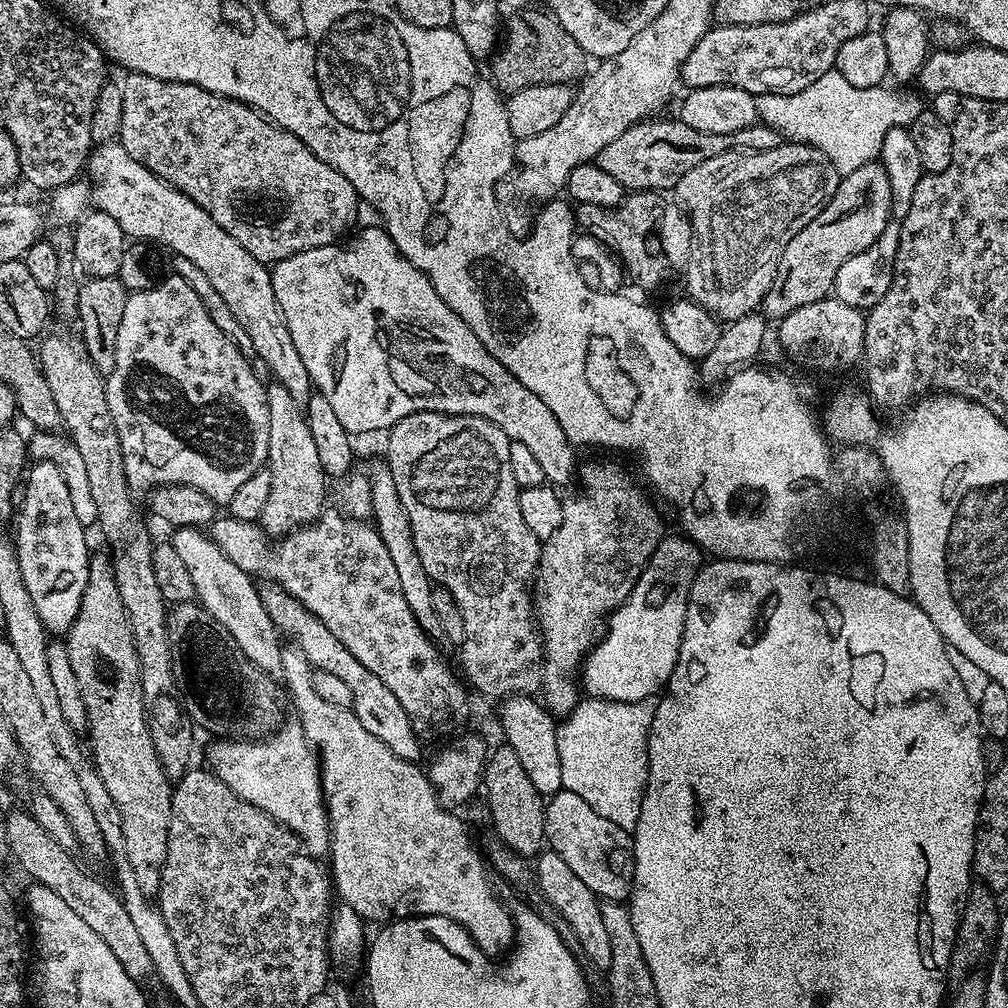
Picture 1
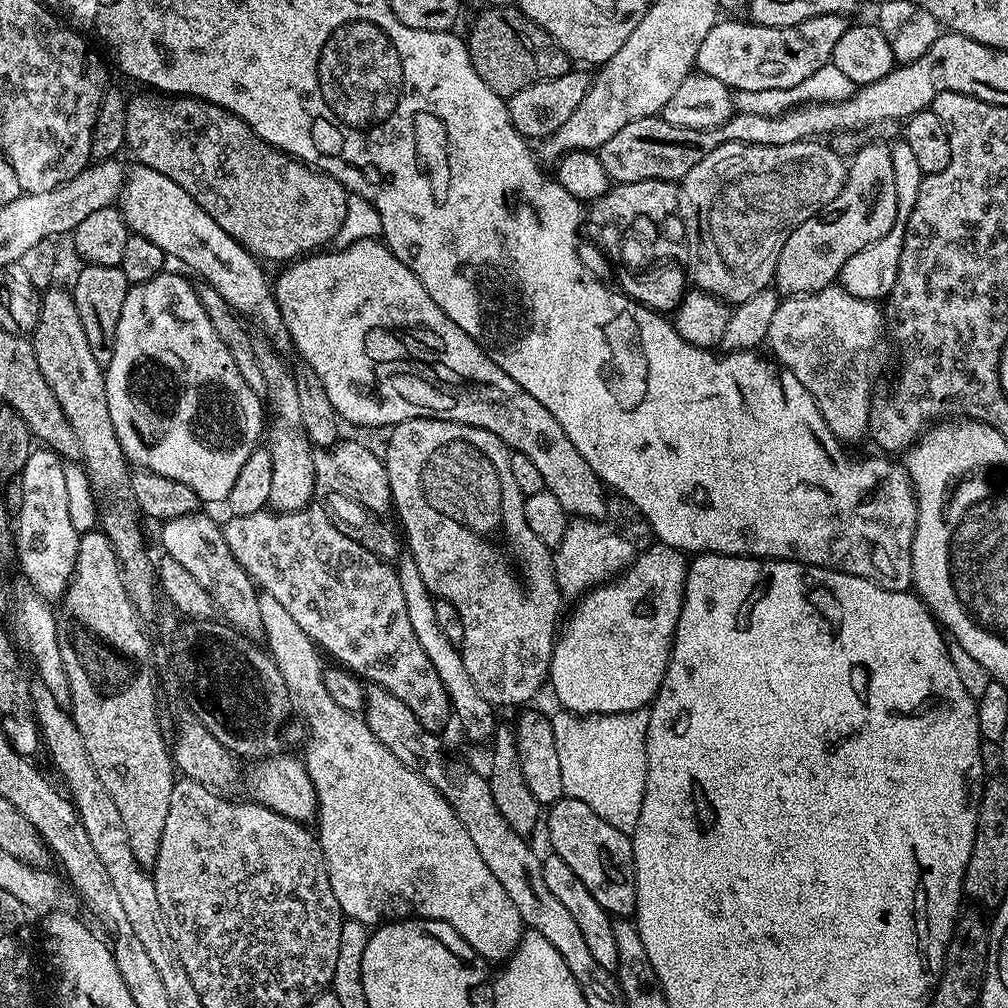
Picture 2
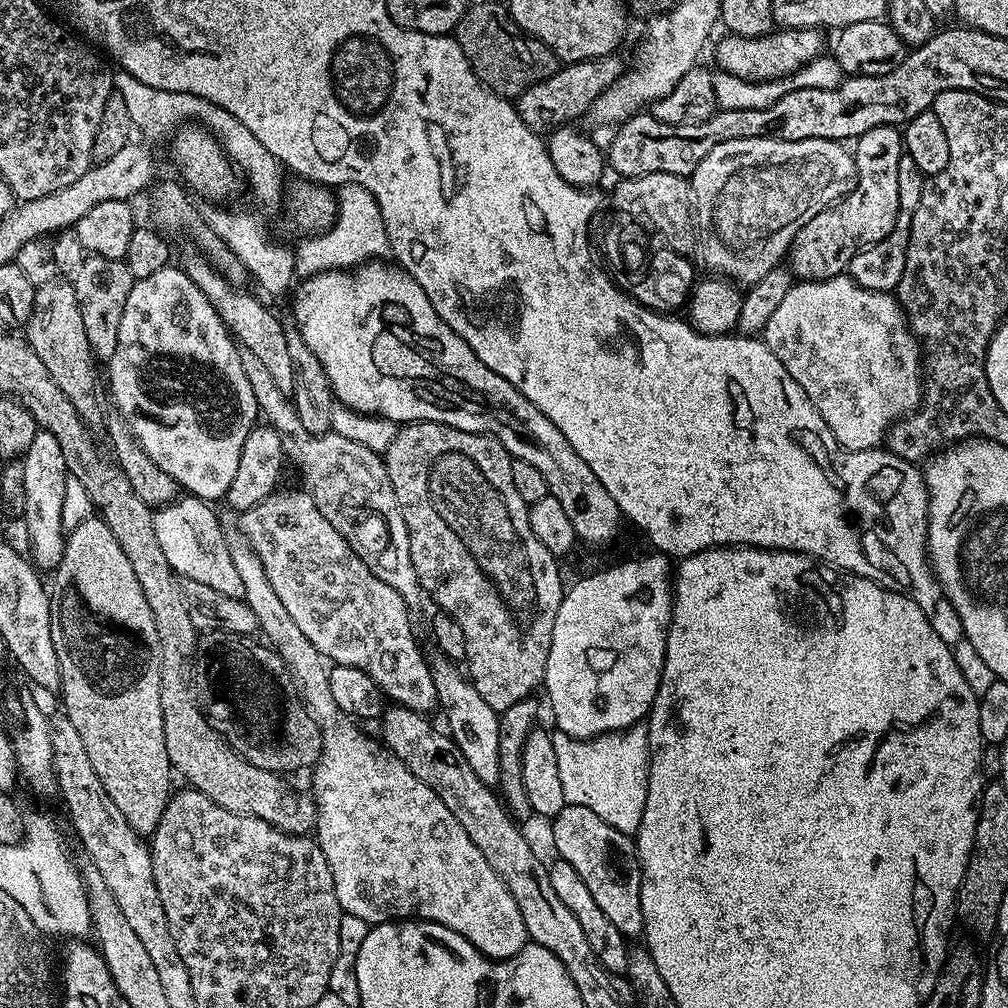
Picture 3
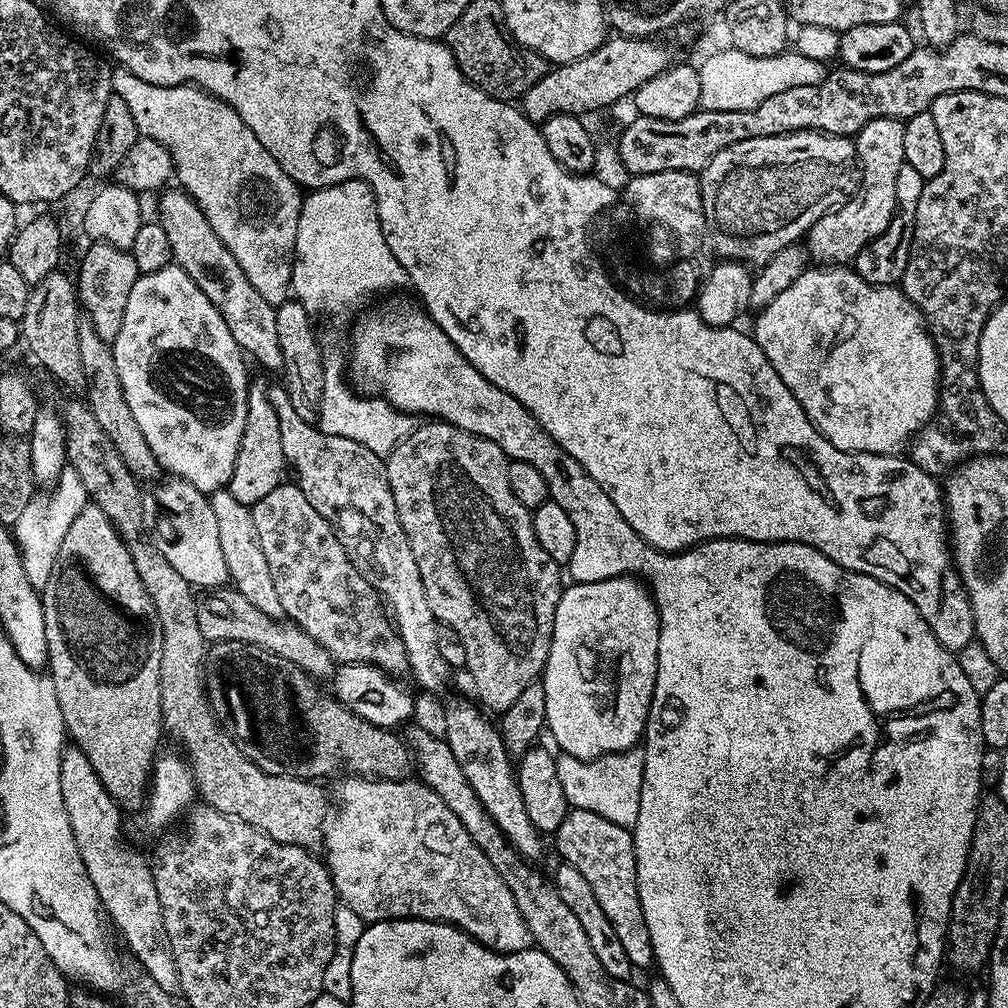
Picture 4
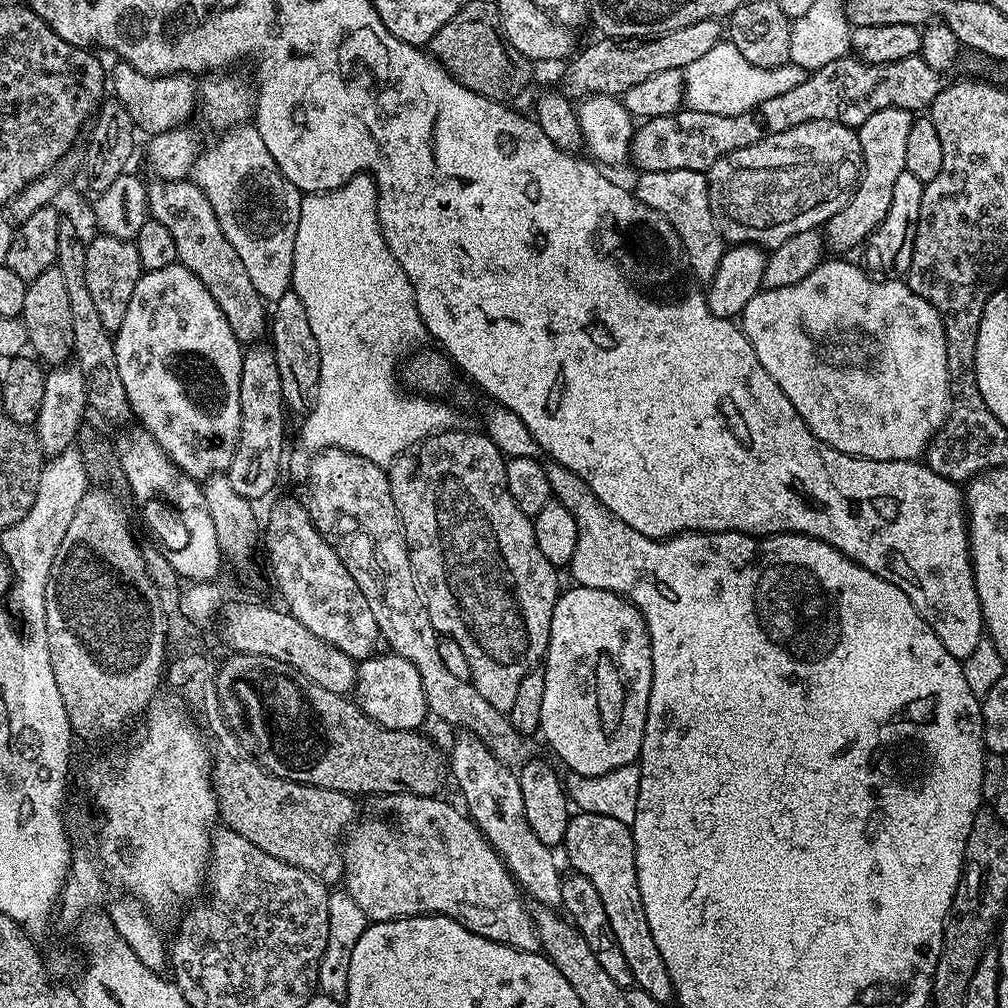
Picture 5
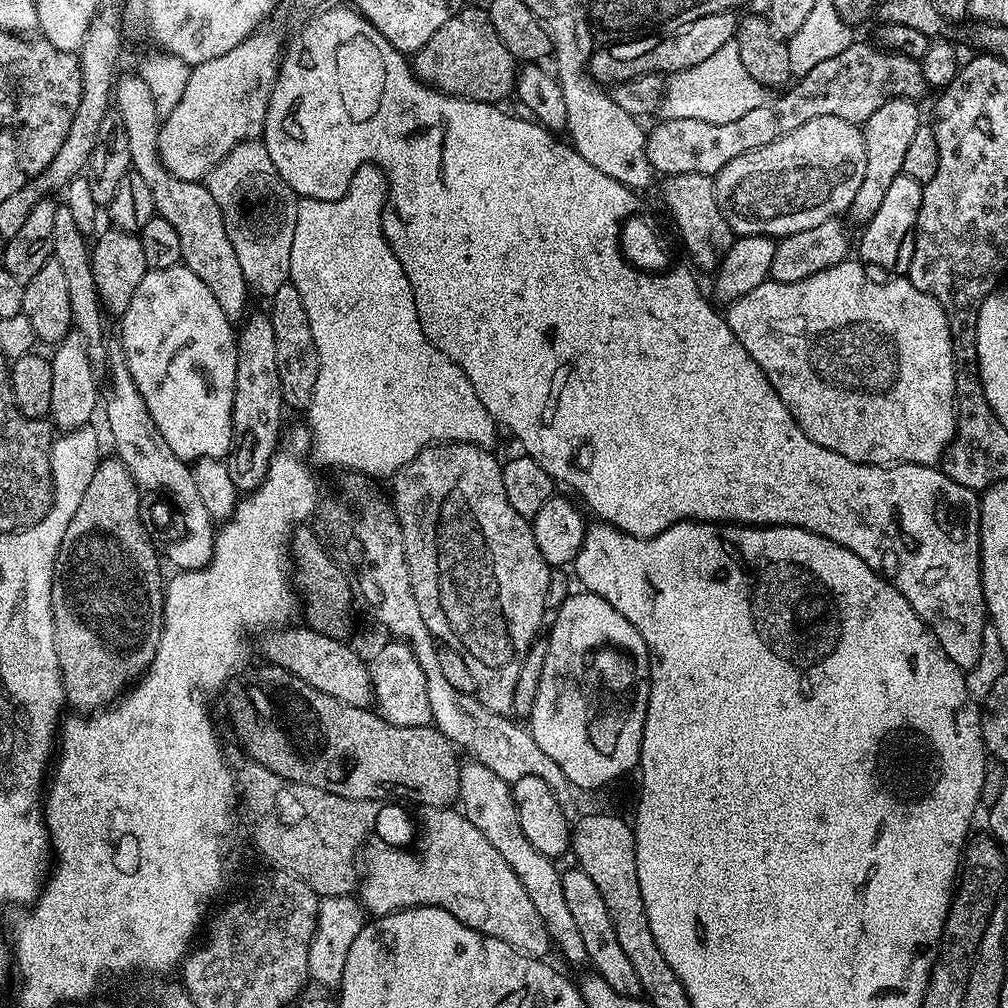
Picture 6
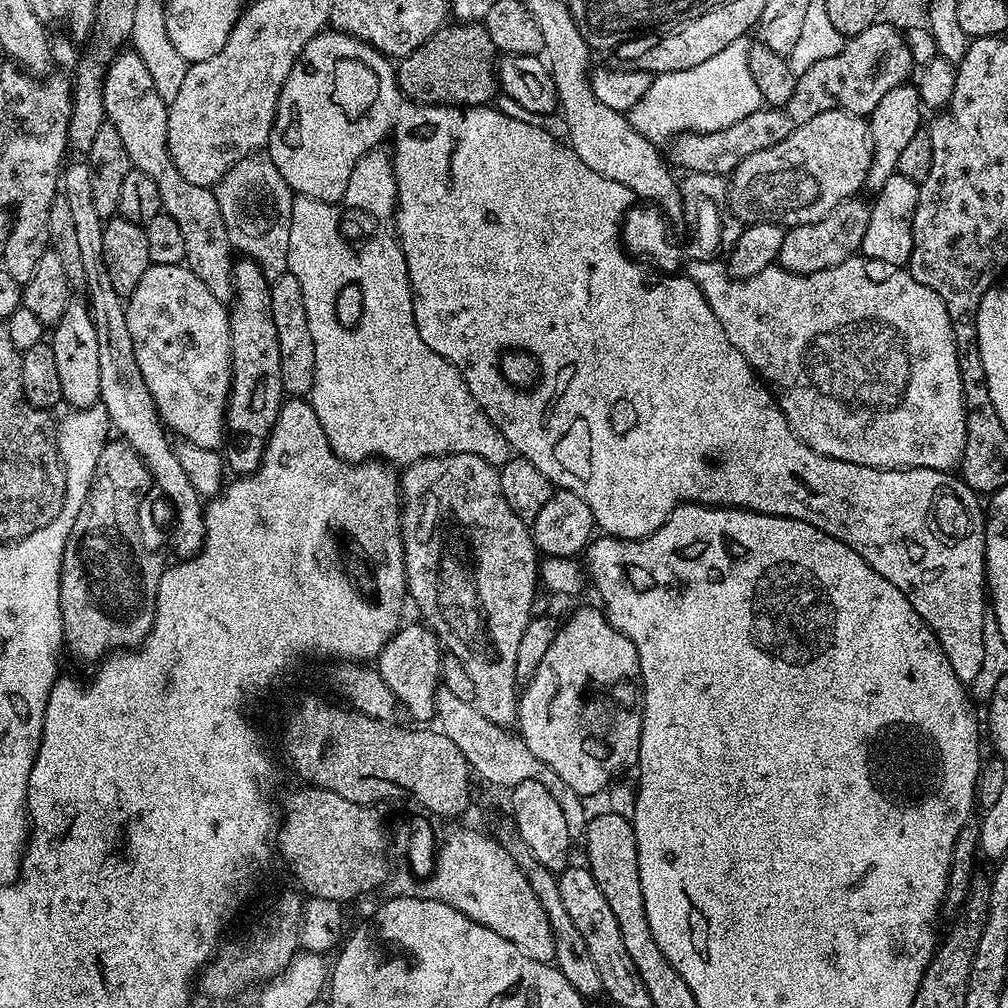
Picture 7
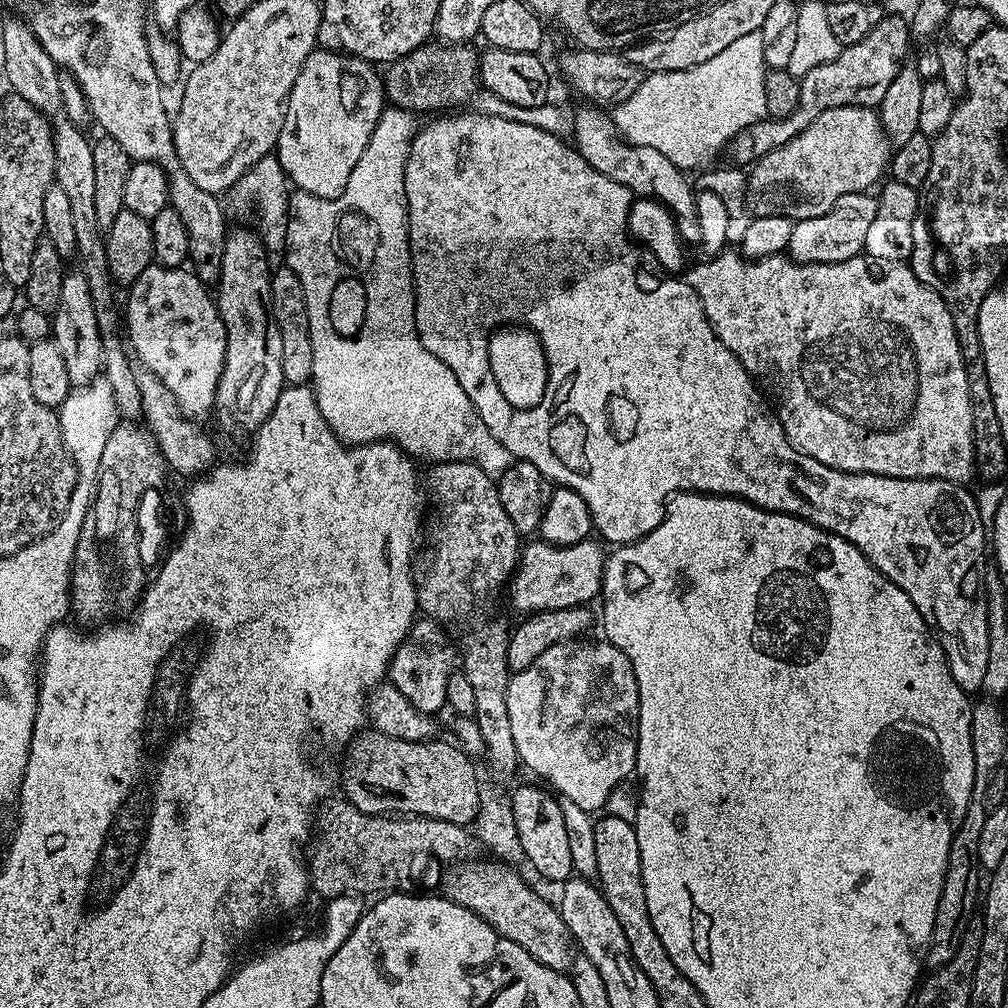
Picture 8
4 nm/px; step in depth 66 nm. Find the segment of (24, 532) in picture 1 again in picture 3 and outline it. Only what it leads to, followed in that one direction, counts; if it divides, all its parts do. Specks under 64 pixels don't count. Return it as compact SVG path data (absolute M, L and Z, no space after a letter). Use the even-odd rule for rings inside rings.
M37 430L34 442L30 442L30 450L26 450L22 463L26 478L26 506L22 523L28 531L28 544L32 547L30 556L41 569L52 570L62 558L66 539L66 529L62 522L62 502L66 494L66 478L69 475L66 458L62 458L62 449L58 447L54 434Z

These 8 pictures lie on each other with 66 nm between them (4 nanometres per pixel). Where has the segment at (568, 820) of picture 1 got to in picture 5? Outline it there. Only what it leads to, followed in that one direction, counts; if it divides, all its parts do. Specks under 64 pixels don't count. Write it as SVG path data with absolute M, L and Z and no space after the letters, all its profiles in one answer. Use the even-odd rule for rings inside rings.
M577 811L566 826L562 851L572 863L571 871L590 878L594 890L598 890L598 898L602 898L602 906L606 906L606 918L610 918L610 926L614 929L614 938L618 938L618 946L622 946L622 954L626 954L633 985L650 994L654 1002L671 1005L676 991L670 982L670 970L666 970L666 962L662 962L662 954L658 954L658 946L654 946L650 922L646 922L646 910L638 890L636 843L631 827L618 822L618 818L606 818L606 814Z

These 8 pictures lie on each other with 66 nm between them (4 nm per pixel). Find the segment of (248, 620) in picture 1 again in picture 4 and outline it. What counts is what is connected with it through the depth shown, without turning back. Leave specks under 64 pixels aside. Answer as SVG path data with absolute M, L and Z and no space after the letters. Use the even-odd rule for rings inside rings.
M164 479L155 485L156 504L172 519L172 528L176 531L176 541L173 544L160 544L162 554L166 554L166 562L170 562L170 566L174 566L178 574L187 576L189 584L197 589L223 589L229 583L226 558L222 554L222 546L218 543L218 522L214 519L214 510L210 510L208 496L198 490L198 486L190 486L190 482L185 480Z

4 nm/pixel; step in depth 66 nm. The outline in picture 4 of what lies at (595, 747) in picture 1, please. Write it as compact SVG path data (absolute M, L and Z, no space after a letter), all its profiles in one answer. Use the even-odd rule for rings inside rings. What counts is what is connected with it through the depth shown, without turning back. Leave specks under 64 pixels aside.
M639 747L628 748L624 752L615 752L609 756L600 756L587 762L567 754L556 756L556 777L562 782L572 808L590 810L614 826L629 830L638 822L638 806L642 806L642 778L644 777L644 754Z

